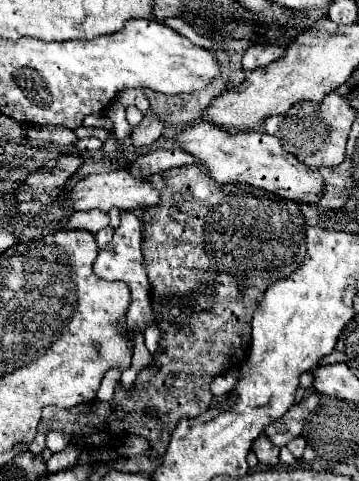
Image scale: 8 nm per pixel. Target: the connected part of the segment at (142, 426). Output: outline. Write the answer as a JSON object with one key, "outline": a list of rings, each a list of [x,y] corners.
{"outline":[[[202,165],[174,167],[156,173],[148,179],[160,189],[160,205],[142,211],[142,253],[144,269],[152,285],[152,309],[156,327],[164,333],[160,339],[160,353],[154,355],[156,371],[142,371],[132,391],[116,387],[110,403],[90,401],[72,409],[46,407],[38,433],[60,431],[72,445],[82,449],[112,449],[122,445],[124,435],[138,435],[150,443],[150,459],[162,455],[168,447],[170,433],[182,417],[196,417],[210,407],[210,383],[216,375],[232,367],[232,351],[240,351],[240,365],[246,361],[250,345],[250,321],[264,299],[264,291],[278,279],[290,277],[302,263],[306,253],[306,223],[300,205],[276,197],[264,189],[250,185],[220,185],[208,177]]]}

